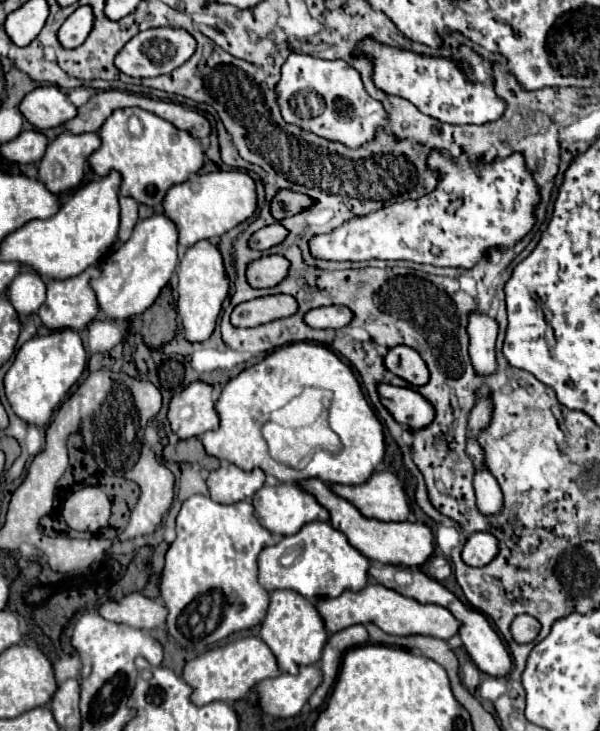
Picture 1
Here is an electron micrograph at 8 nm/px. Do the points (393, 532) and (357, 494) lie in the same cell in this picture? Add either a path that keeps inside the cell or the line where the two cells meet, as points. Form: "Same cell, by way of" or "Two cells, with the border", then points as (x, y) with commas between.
Two cells, with the border (329, 485), (335, 495), (339, 495), (339, 497), (352, 503), (361, 512), (361, 515), (369, 519), (378, 519), (379, 521), (386, 522), (407, 520)

